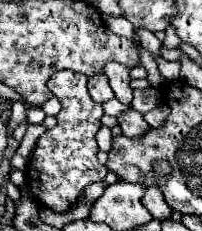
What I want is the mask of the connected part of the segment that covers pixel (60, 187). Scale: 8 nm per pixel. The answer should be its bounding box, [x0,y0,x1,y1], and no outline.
[26,70,106,212]

